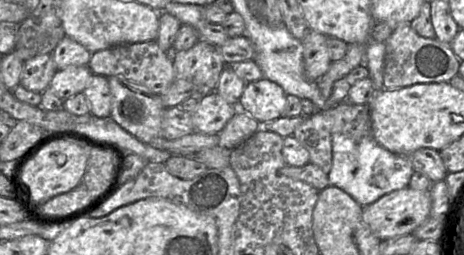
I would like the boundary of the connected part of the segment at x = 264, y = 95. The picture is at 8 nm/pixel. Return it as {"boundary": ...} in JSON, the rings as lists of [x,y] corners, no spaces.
{"boundary":[[[262,78],[245,85],[238,101],[238,109],[247,113],[260,126],[283,116],[287,94],[277,83]]]}

